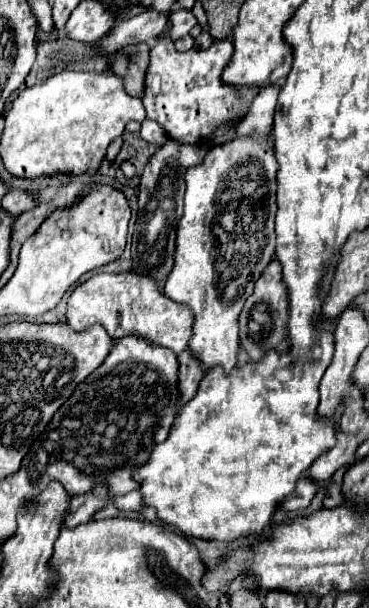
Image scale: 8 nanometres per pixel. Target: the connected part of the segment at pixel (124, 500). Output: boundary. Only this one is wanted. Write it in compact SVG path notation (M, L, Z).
M134 490L130 494L124 494L124 496L118 496L114 498L114 504L120 508L120 510L142 510L142 494L140 490Z

